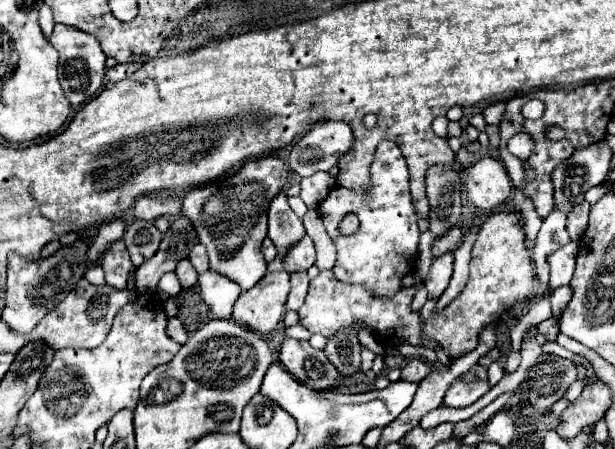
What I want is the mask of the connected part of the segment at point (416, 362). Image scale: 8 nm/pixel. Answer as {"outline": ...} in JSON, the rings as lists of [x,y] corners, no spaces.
{"outline":[[[410,358],[406,362],[406,366],[402,368],[402,380],[408,380],[408,382],[420,382],[422,378],[426,378],[430,372],[432,372],[432,364],[428,364],[426,360],[422,358]]]}

